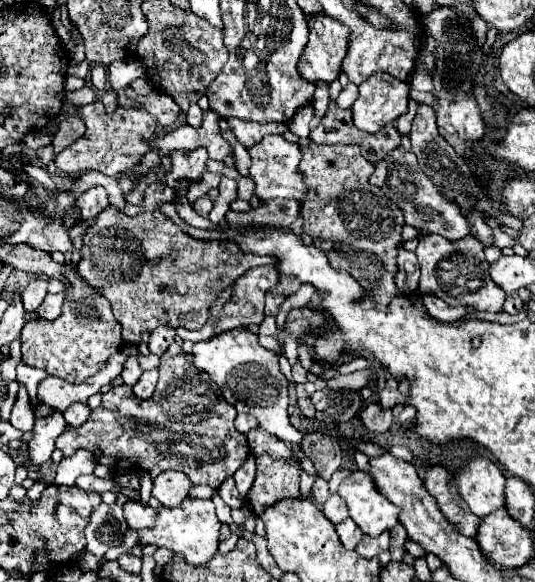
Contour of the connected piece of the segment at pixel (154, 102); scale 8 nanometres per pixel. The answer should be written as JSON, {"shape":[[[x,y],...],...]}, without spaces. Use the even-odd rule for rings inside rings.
{"shape":[[[123,88],[117,94],[119,94],[119,102],[123,106],[129,104],[133,108],[143,108],[149,114],[153,114],[159,122],[163,122],[163,126],[175,124],[175,120],[181,114],[181,108],[167,94],[147,94],[147,96],[139,96],[139,94],[133,94],[131,88]]]}

